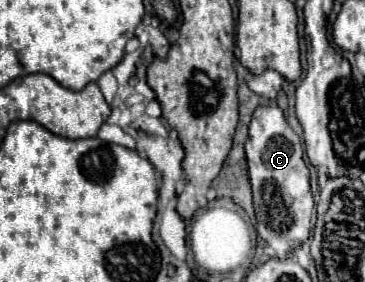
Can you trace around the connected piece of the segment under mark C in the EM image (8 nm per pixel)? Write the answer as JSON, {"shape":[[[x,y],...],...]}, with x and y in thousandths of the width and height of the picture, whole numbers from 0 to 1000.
{"shape":[[[759,369],[699,383],[671,504],[671,546],[693,660],[704,823],[764,915],[786,915],[847,844],[863,723],[847,667],[847,603],[830,574],[830,511]]]}

